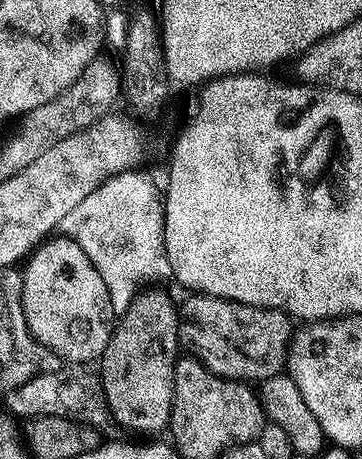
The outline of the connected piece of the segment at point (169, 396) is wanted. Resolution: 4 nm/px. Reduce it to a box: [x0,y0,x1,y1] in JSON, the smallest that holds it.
[97,292,180,437]

